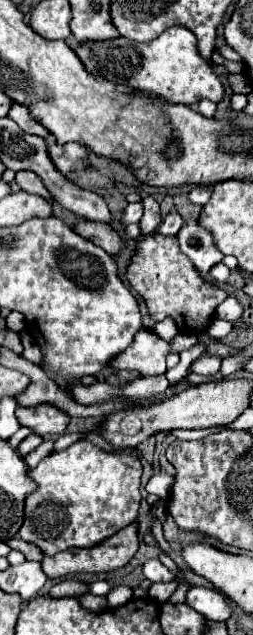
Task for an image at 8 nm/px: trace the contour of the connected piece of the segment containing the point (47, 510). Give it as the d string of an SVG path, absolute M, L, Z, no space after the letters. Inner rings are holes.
M78 440L70 448L46 456L28 474L38 488L24 498L24 522L18 530L18 536L38 546L44 552L44 556L58 554L66 548L92 548L102 540L114 536L120 528L132 524L138 516L140 506L138 488L140 488L142 464L136 456L108 454L88 440Z

